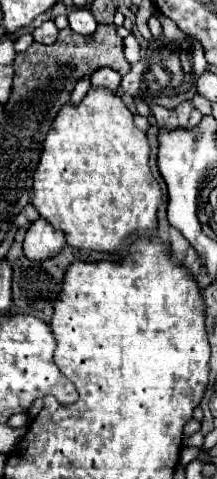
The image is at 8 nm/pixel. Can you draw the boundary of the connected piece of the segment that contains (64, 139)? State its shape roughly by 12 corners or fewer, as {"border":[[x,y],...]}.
{"border":[[91,88],[51,124],[25,256],[155,234],[147,136]]}

